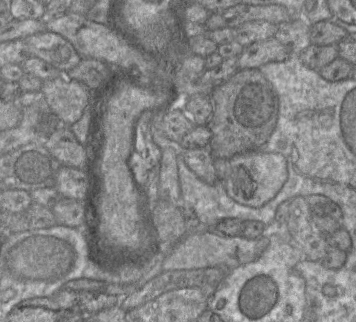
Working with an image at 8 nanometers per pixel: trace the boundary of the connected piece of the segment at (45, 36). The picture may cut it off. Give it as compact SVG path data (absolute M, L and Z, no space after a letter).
M43 31L23 39L30 56L42 59L66 73L82 60L73 45L63 36L50 31Z

